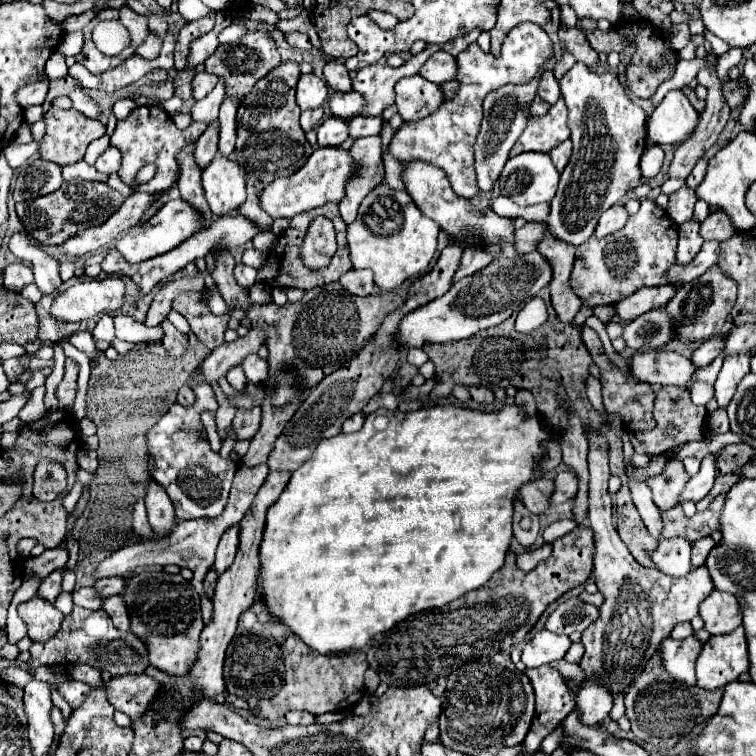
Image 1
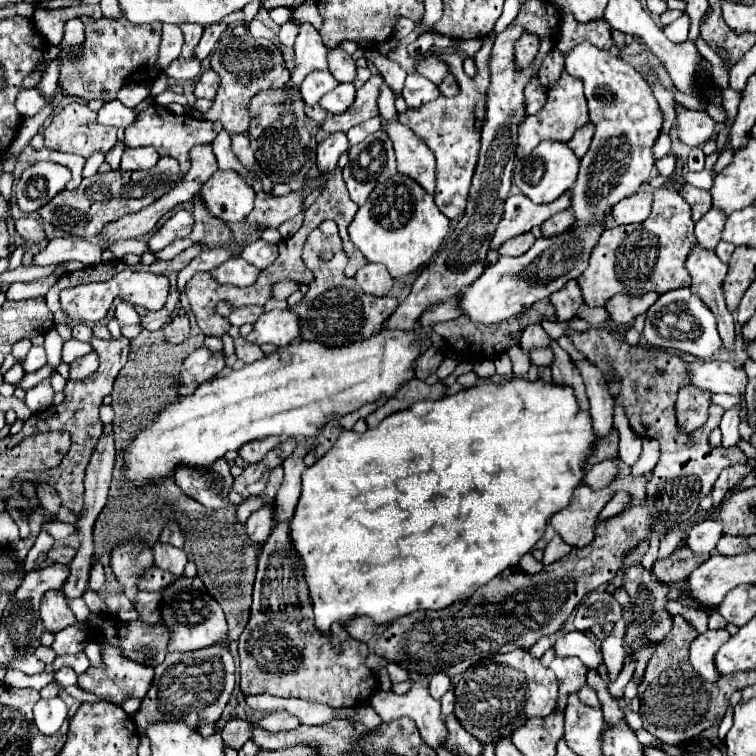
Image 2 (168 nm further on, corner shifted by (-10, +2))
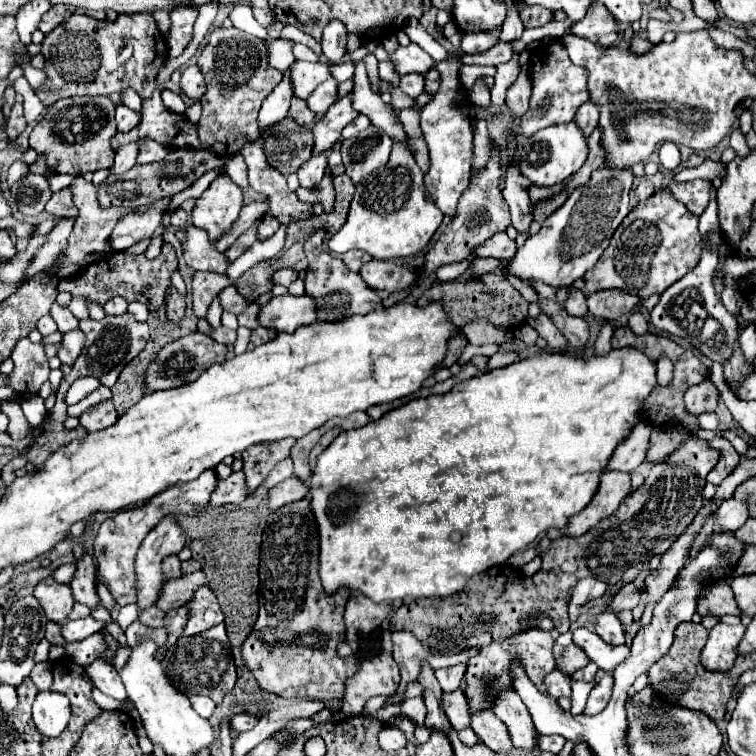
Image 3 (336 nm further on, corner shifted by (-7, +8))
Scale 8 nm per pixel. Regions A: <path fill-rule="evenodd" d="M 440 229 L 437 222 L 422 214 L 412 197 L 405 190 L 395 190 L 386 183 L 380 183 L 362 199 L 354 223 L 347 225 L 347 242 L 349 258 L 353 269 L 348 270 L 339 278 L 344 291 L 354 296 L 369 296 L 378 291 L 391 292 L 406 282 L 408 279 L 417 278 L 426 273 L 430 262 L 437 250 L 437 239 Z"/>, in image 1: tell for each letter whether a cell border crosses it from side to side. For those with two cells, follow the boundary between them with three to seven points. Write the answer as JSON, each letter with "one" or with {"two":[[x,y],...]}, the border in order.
{"A":{"two":[[353,269],[367,268],[372,273],[373,284],[376,290]]}}

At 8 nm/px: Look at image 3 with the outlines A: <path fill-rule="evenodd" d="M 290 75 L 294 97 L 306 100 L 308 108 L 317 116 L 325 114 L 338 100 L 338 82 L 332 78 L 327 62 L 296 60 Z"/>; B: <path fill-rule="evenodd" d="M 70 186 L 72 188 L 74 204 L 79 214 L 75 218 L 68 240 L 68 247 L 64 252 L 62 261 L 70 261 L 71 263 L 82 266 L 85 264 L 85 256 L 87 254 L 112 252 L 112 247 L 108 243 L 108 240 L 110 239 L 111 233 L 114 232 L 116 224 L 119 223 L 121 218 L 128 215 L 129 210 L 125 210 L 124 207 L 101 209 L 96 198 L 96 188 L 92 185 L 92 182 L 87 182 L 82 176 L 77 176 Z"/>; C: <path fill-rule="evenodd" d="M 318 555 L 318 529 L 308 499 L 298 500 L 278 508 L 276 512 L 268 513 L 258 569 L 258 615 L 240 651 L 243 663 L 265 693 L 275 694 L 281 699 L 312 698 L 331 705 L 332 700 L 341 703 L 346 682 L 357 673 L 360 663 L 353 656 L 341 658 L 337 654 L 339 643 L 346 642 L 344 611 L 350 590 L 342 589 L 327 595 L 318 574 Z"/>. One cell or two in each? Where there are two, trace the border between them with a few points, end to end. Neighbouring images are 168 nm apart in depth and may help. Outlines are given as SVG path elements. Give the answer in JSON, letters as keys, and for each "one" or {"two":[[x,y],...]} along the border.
{"A":{"two":[[332,78],[324,80],[306,98],[306,101]]},"B":"one","C":"one"}

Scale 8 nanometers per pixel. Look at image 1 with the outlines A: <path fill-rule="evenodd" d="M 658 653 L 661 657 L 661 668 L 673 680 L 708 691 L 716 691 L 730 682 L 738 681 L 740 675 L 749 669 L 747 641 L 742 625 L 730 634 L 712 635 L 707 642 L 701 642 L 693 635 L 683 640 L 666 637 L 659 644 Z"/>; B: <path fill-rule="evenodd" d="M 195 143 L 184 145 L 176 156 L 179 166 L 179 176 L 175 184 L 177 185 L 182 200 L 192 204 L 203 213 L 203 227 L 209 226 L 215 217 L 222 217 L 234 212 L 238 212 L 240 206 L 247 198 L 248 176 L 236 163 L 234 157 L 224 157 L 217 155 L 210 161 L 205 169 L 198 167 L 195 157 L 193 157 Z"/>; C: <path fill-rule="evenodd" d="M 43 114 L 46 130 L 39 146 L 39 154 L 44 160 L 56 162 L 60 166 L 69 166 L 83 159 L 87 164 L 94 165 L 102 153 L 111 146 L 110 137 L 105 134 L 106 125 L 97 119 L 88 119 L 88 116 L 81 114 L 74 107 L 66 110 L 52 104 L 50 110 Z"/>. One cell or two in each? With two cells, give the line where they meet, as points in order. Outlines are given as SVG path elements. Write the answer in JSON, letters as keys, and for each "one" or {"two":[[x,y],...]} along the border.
{"A":{"two":[[703,642],[694,663],[695,685]]},"B":{"two":[[202,169],[200,174],[201,186],[204,190],[205,200],[214,217]]},"C":{"two":[[104,133],[86,147],[83,159]]}}

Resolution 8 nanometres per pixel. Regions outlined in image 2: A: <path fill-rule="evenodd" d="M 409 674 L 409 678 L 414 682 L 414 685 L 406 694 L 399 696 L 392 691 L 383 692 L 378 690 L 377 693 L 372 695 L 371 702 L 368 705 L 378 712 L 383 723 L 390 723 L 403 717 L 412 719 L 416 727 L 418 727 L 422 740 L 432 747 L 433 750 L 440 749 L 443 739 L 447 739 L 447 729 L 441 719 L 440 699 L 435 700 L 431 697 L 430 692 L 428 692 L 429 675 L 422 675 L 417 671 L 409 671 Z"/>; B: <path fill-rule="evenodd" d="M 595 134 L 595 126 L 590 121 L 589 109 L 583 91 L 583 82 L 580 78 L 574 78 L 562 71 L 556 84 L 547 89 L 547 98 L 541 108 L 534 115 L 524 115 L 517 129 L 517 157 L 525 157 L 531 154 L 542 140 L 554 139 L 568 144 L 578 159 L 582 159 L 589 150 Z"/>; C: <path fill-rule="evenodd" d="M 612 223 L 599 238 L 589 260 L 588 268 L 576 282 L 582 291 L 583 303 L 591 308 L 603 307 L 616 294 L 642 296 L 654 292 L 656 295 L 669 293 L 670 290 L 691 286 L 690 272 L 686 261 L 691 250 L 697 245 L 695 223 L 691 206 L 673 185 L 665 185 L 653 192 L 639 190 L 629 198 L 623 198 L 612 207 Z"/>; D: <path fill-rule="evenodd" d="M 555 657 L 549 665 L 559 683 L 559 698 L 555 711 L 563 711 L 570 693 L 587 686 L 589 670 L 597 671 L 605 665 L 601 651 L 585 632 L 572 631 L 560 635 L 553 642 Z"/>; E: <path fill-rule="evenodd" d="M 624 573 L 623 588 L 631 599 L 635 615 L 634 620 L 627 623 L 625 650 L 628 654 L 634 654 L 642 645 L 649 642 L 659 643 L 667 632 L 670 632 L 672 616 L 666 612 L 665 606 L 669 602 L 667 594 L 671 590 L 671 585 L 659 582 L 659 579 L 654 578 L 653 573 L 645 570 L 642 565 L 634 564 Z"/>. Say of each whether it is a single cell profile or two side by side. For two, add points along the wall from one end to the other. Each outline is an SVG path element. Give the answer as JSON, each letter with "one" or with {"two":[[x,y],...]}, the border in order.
{"A":"one","B":{"two":[[589,121],[587,120],[571,136],[567,143]]},"C":{"two":[[653,192],[651,209],[641,222],[627,224],[611,223]]},"D":{"two":[[555,657],[575,656],[589,669]]},"E":"one"}

